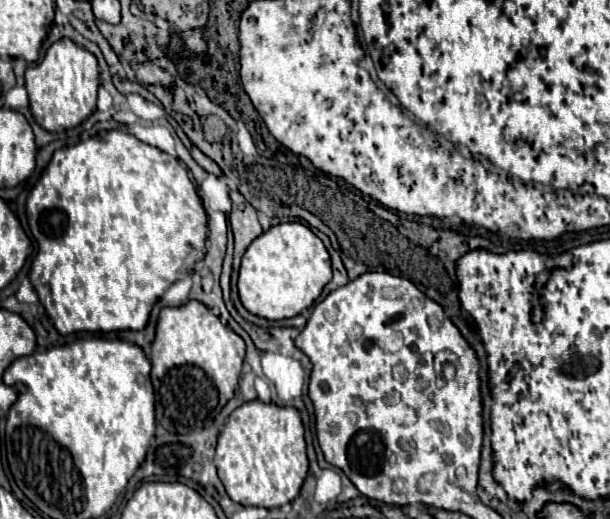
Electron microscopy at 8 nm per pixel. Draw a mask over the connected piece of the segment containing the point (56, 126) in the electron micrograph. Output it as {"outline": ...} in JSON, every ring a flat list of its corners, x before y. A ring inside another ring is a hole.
{"outline":[[63,38,55,42,39,64,33,64,25,72,25,88,31,102,33,118,49,132,61,132,87,120,95,112,99,66,97,58,85,48]]}

